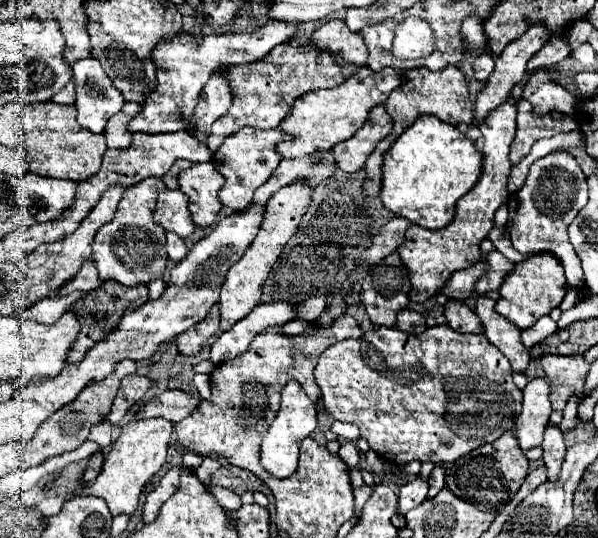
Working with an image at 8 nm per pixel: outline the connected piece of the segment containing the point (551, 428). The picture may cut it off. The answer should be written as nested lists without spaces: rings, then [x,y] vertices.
[[[551,421],[545,425],[545,439],[543,439],[543,461],[547,465],[547,477],[549,481],[559,477],[561,463],[565,457],[565,439],[559,425],[553,425]]]

